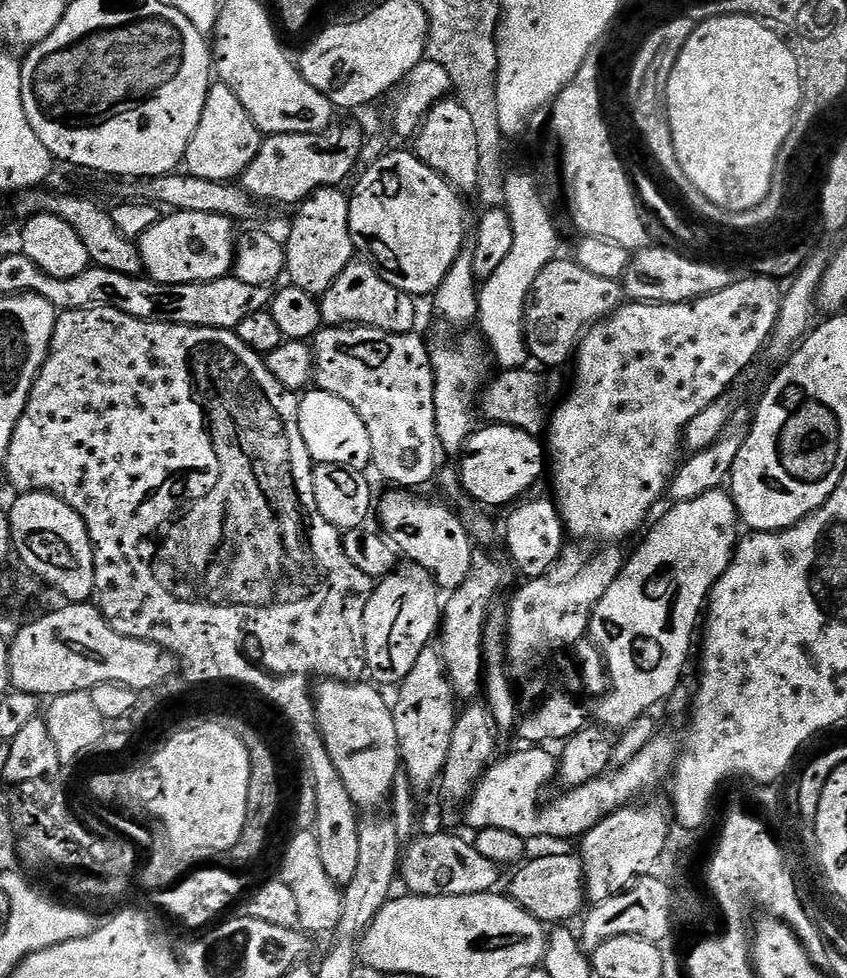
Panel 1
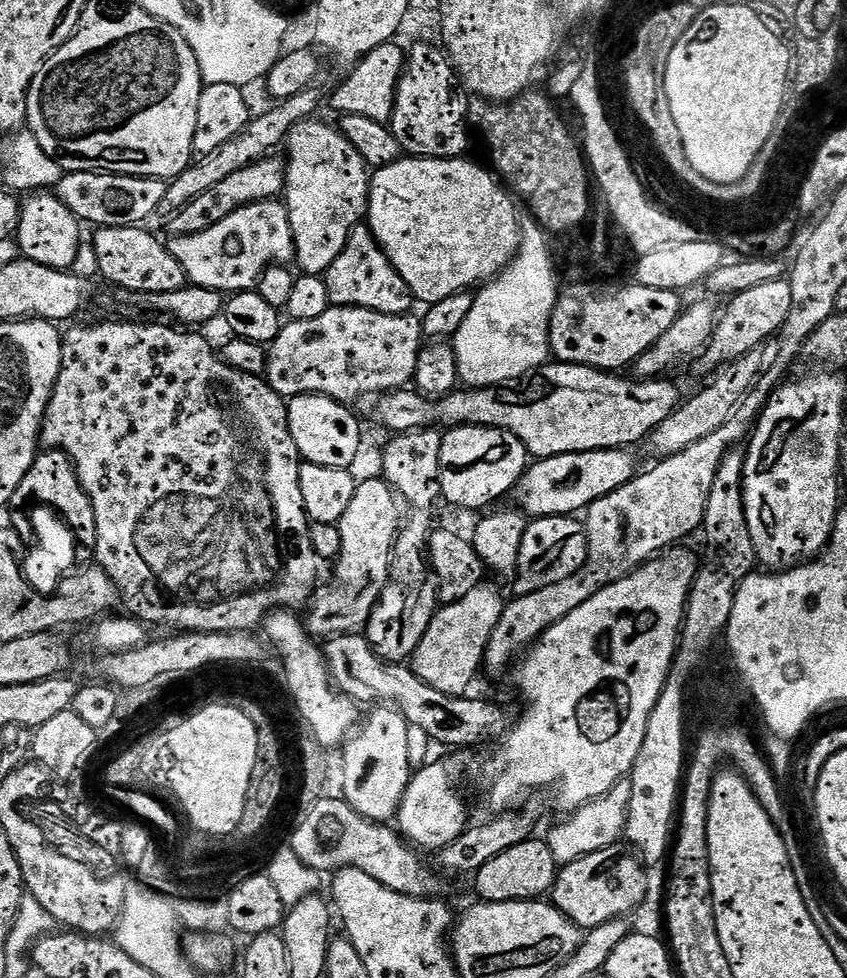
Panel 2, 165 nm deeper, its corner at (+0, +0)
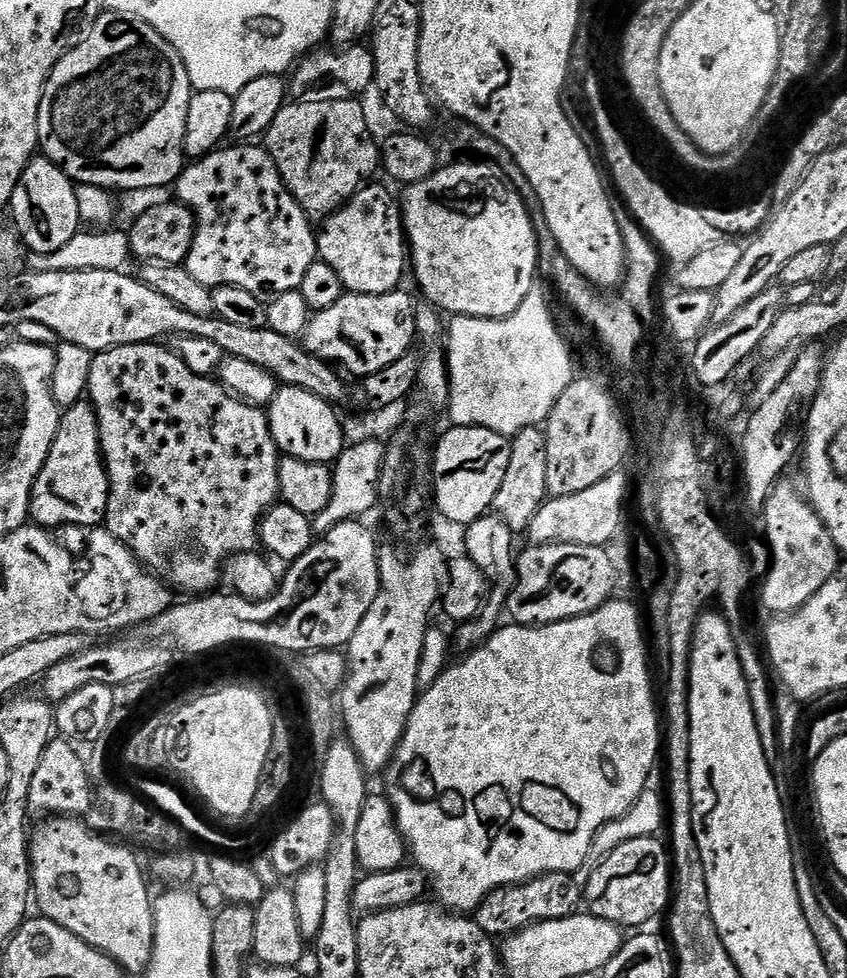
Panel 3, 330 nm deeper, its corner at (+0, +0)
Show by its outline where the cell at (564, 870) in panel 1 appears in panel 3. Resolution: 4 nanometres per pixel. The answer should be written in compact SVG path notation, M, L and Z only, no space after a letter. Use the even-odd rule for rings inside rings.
M643 836L622 842L583 884L582 904L587 915L602 918L621 930L640 930L648 926L670 904L670 852L665 841L663 844L656 836Z

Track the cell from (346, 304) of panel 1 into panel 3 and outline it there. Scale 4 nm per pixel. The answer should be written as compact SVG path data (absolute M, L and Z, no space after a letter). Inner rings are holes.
M371 183L361 186L316 232L317 257L334 269L348 294L377 296L397 291L410 264L401 201L392 197L387 183Z

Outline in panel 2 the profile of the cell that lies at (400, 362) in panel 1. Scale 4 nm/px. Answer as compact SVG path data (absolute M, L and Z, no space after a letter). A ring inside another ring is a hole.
M329 307L326 314L309 320L288 320L278 338L266 352L266 379L276 393L285 398L293 396L328 396L348 406L360 392L383 394L395 392L413 383L416 363L422 351L422 324L415 315L391 316L365 308Z

